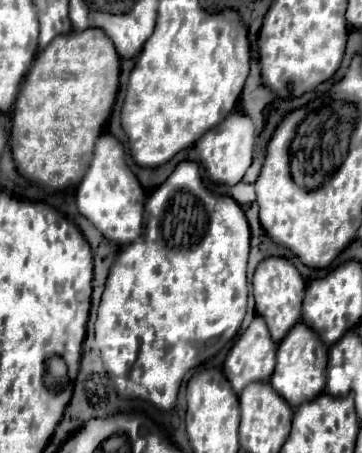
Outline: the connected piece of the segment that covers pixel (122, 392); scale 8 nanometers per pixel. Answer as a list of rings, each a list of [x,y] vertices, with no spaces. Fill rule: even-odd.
[[[189,160],[179,162],[177,168],[171,172],[171,176],[149,194],[147,204],[145,204],[145,232],[139,240],[135,240],[135,242],[131,242],[131,244],[127,244],[119,250],[119,256],[109,270],[109,276],[107,276],[107,282],[105,282],[105,292],[103,292],[103,298],[101,298],[101,304],[99,304],[99,316],[97,316],[97,322],[95,322],[95,340],[97,340],[97,346],[101,350],[101,360],[105,364],[105,370],[111,374],[119,396],[149,400],[161,410],[171,410],[175,406],[177,392],[179,392],[179,386],[183,382],[185,372],[195,368],[203,360],[215,356],[239,332],[239,326],[241,326],[243,316],[246,314],[247,294],[249,294],[249,288],[247,288],[247,256],[249,256],[250,251],[250,238],[250,227],[247,226],[245,214],[243,214],[240,205],[231,196],[219,196],[219,194],[209,192],[207,186],[203,184],[201,176],[199,176],[199,164],[197,162],[189,162]]]

